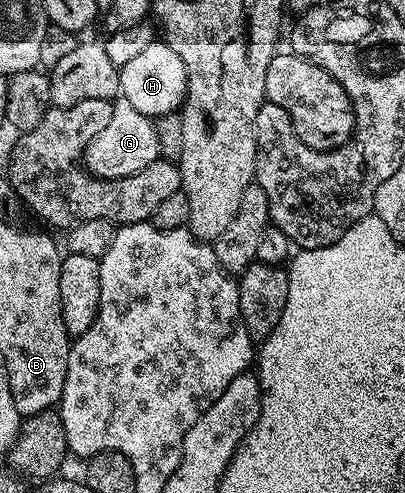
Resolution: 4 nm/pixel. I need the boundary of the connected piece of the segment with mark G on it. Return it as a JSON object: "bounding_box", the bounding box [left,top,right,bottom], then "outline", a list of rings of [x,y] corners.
{"bounding_box":[82,97,161,179],"outline":[[[120,97],[113,102],[110,121],[102,133],[98,133],[98,137],[94,137],[94,141],[90,141],[82,152],[82,166],[89,175],[97,175],[100,179],[121,179],[146,169],[146,165],[159,158],[161,154],[155,122],[149,116],[138,113],[130,101]]]}

